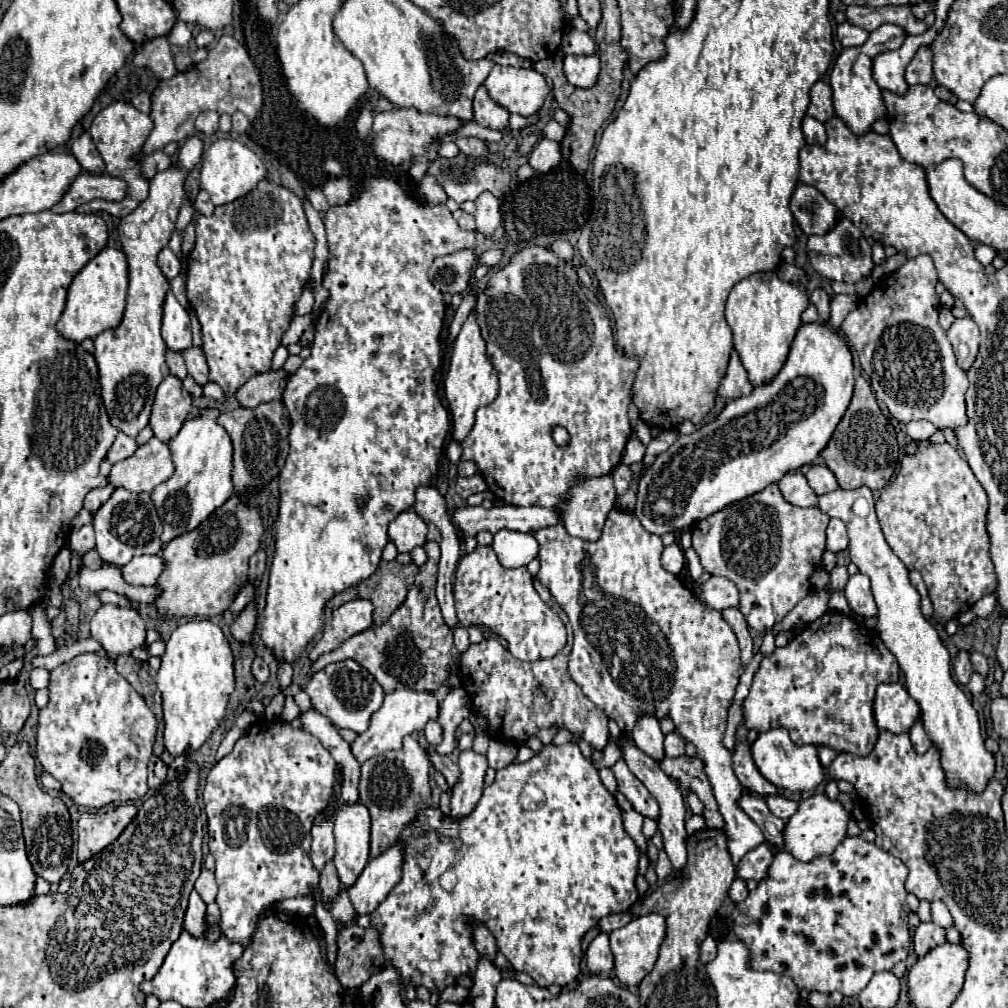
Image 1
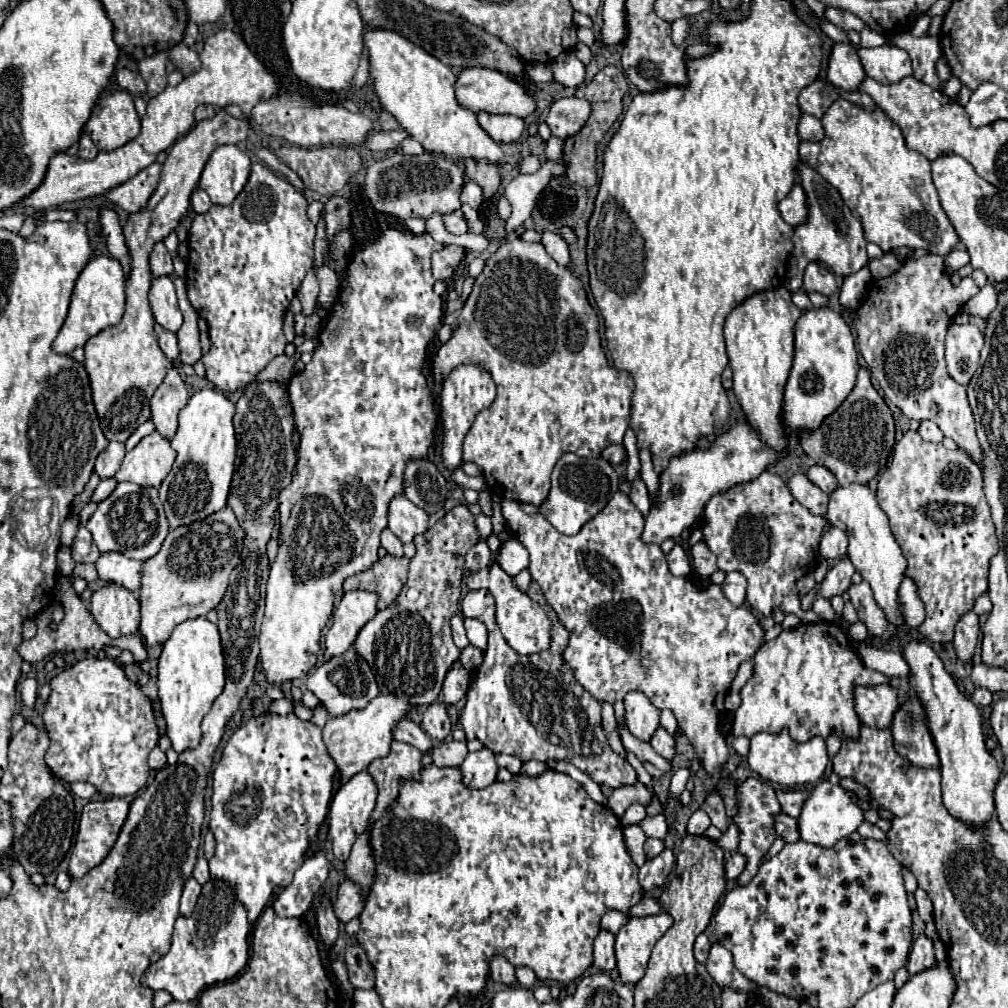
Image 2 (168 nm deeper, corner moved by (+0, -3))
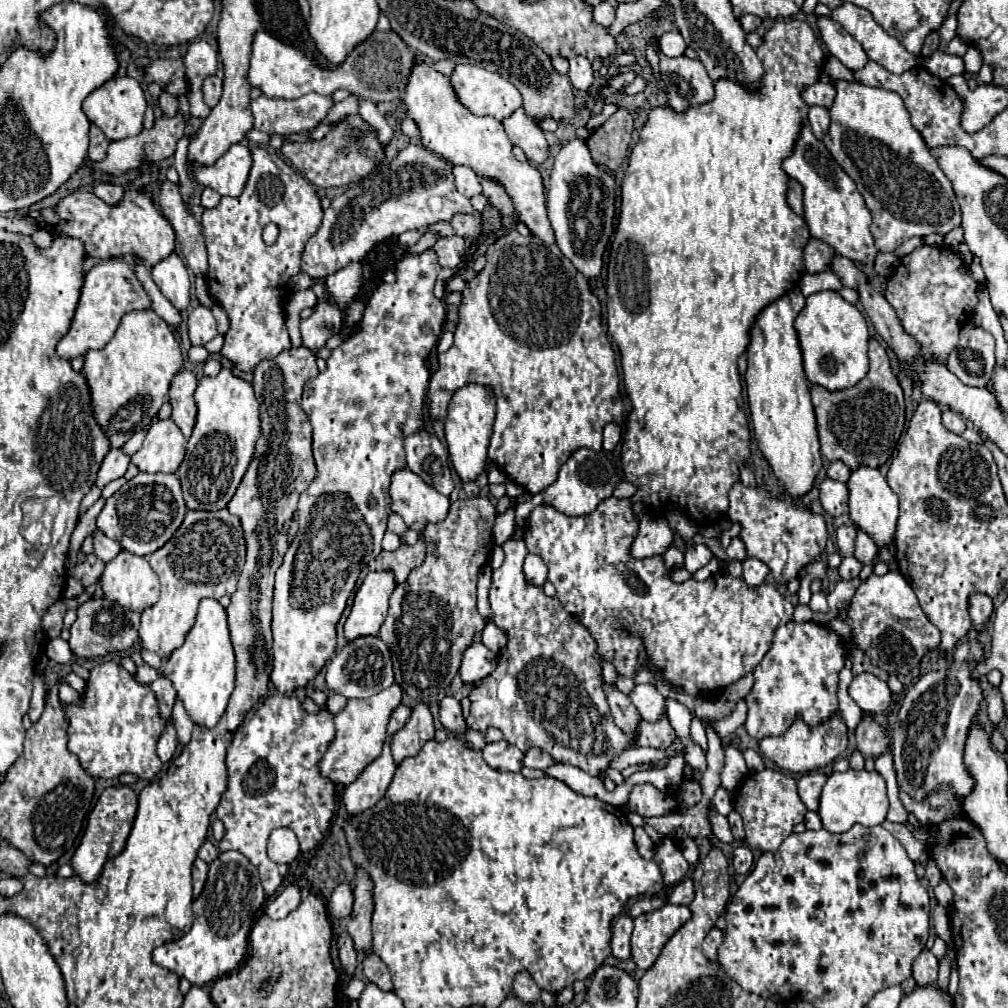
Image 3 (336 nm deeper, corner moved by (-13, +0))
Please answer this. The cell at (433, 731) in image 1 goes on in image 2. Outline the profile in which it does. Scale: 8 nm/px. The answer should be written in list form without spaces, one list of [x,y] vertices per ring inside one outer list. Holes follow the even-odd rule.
[[[434,701],[422,717],[422,729],[434,739],[434,741],[444,741],[450,731],[452,731],[452,721],[446,713],[446,705],[442,701]]]

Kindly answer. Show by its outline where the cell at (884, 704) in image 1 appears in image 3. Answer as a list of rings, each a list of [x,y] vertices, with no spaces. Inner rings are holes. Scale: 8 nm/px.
[[[863,672],[853,678],[849,686],[849,696],[863,712],[869,714],[885,714],[893,704],[893,694],[887,682],[879,680],[875,674],[869,672]]]

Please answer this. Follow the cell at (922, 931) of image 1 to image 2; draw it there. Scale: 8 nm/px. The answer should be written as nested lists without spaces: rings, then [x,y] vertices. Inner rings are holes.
[[[920,935],[914,941],[914,945],[912,945],[912,951],[908,955],[906,969],[908,969],[910,975],[916,975],[916,973],[922,973],[922,971],[930,969],[934,963],[936,963],[936,959],[934,959],[932,941],[926,935]]]

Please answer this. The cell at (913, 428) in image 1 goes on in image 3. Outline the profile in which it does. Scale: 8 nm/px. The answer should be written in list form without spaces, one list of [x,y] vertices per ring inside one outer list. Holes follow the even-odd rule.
[[[945,410],[945,412],[943,412],[941,422],[943,422],[943,426],[945,426],[947,430],[951,430],[953,434],[961,434],[961,432],[965,430],[965,422],[963,422],[963,418],[961,418],[959,414],[951,412],[951,410]]]

